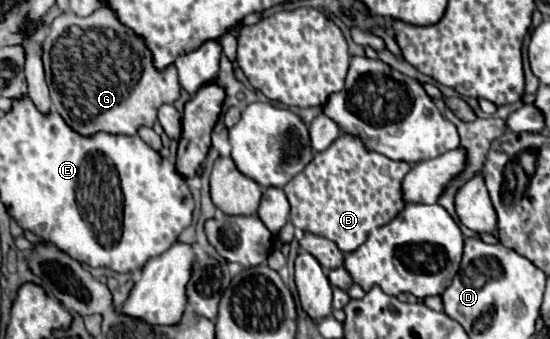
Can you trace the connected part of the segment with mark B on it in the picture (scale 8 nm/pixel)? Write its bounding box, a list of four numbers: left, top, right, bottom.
[284,134,410,254]

